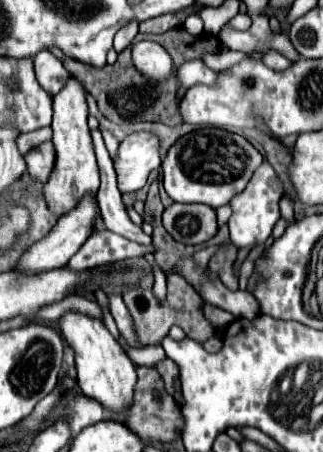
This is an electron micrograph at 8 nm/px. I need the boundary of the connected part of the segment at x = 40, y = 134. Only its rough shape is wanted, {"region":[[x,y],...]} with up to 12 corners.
{"region":[[51,127],[17,137],[19,153],[25,157],[33,147],[51,139]]}

